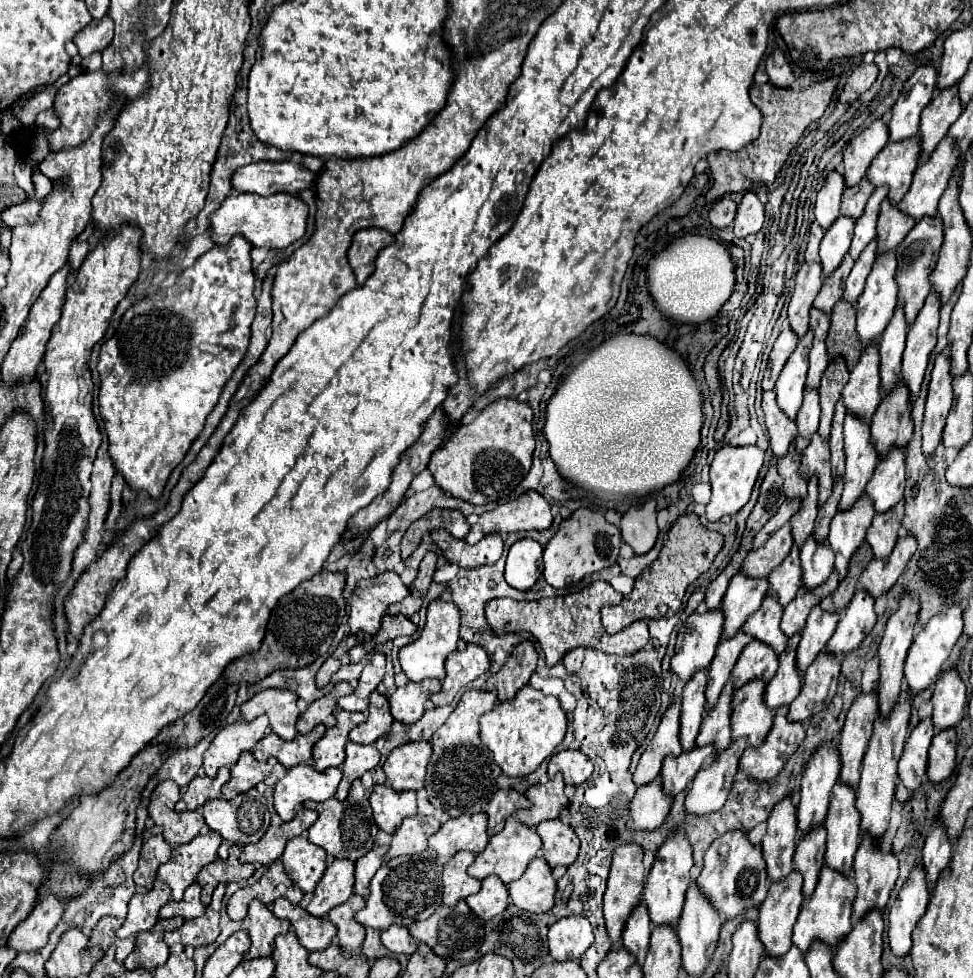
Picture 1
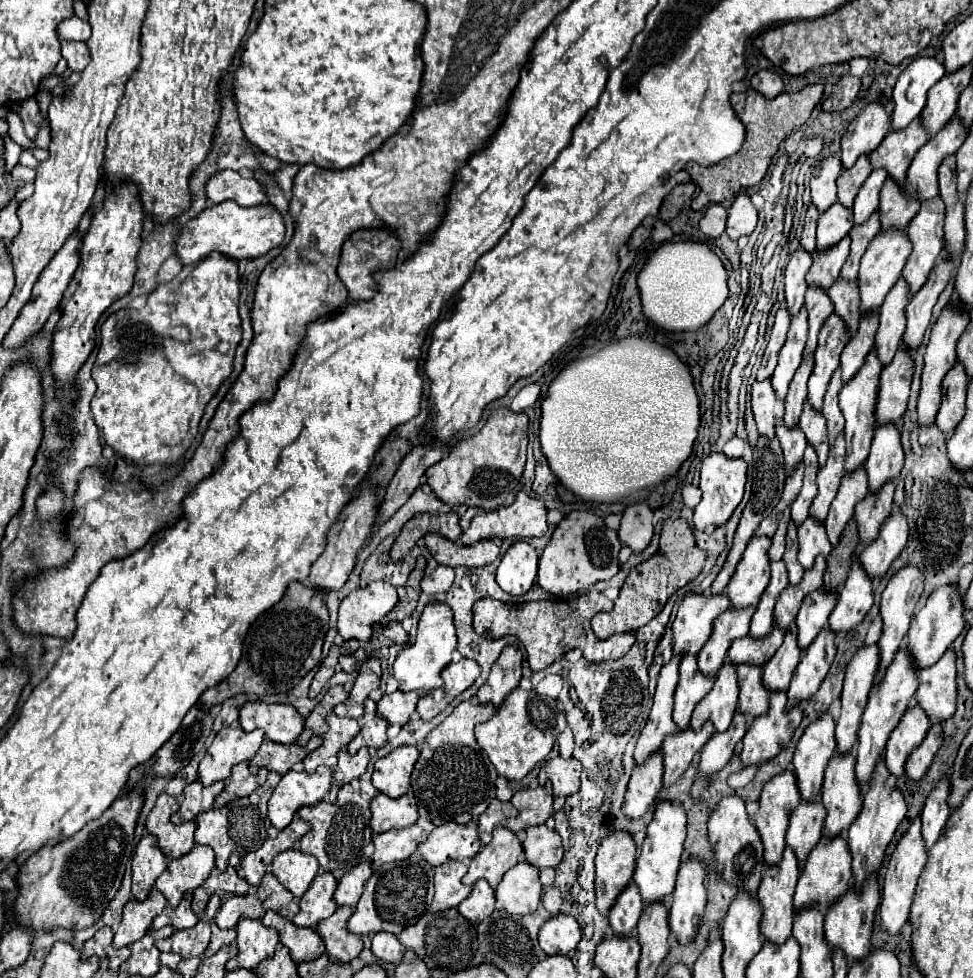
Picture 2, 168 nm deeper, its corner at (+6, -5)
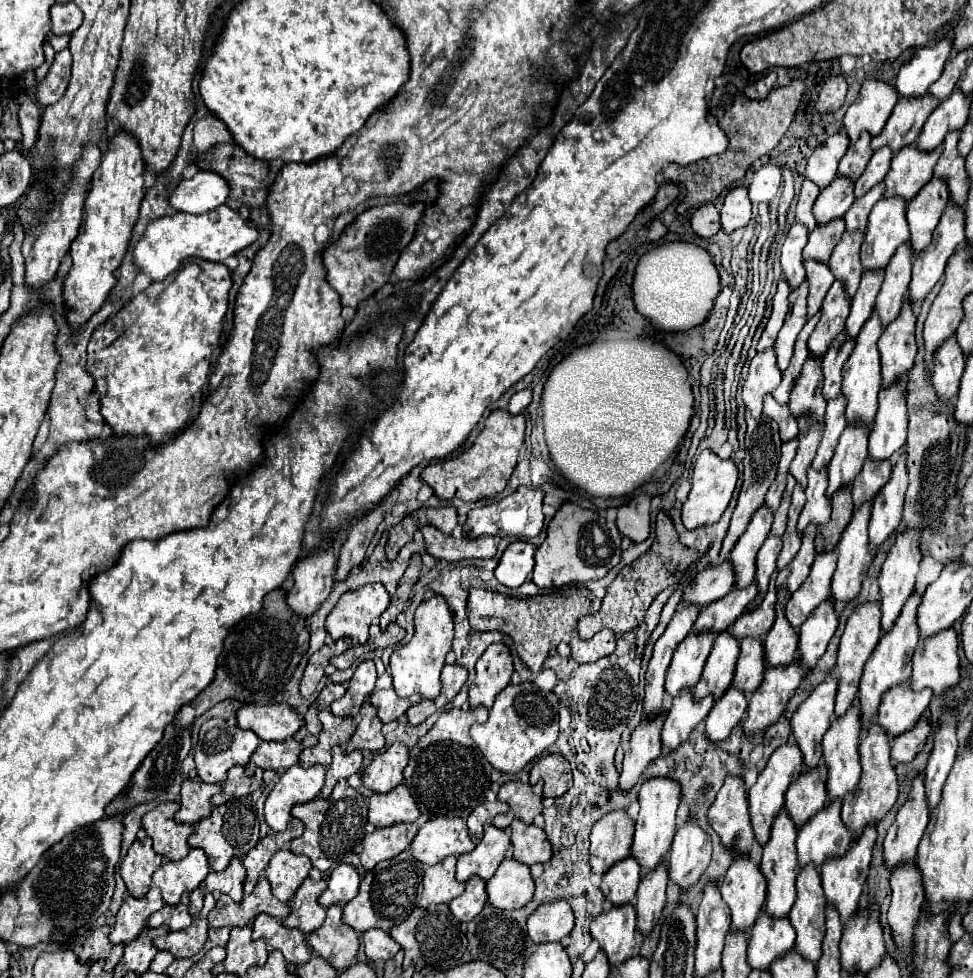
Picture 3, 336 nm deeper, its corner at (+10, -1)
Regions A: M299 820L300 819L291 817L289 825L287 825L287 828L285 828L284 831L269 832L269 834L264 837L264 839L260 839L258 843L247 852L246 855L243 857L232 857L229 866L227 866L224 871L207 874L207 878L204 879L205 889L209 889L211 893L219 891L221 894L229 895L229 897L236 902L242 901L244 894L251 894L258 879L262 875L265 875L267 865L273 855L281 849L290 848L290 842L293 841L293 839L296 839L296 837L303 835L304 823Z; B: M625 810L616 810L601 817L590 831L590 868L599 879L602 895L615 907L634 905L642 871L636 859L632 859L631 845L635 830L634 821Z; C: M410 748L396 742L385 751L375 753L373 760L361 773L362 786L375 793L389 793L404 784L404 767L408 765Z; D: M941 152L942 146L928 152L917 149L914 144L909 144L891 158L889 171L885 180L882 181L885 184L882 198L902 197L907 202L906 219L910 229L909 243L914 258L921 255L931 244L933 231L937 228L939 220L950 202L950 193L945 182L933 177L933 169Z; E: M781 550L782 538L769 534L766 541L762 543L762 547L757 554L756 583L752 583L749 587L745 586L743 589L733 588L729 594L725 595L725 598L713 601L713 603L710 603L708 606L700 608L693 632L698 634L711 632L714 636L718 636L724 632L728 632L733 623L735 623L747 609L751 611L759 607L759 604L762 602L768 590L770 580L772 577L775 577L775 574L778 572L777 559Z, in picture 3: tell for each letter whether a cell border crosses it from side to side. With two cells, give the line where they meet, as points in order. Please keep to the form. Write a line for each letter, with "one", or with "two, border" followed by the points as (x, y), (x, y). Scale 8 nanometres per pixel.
A: two, border (241, 857), (241, 863), (245, 870), (242, 883), (244, 893)
B: two, border (629, 856), (613, 864), (600, 879)
C: one
D: two, border (932, 176), (916, 195), (907, 202)
E: two, border (756, 583), (757, 593), (747, 608)

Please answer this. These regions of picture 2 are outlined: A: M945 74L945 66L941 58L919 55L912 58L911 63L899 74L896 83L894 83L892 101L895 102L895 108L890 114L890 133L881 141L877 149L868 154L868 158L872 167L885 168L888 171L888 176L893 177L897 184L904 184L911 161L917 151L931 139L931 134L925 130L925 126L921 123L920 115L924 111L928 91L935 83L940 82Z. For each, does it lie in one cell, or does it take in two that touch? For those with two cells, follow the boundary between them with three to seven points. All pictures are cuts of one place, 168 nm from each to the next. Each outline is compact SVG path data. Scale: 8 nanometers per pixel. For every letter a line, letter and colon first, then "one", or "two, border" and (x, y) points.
A: two, border (919, 118), (914, 118), (903, 129), (891, 130)

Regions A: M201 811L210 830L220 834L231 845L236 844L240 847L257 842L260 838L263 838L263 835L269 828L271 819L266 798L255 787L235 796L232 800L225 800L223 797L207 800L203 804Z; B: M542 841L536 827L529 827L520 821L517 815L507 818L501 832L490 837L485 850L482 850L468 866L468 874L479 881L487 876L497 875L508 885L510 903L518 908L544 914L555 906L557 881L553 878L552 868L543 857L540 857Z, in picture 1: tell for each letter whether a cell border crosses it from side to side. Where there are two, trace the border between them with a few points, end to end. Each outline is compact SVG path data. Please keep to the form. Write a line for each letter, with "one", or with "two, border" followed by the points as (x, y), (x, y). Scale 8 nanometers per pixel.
A: one
B: two, border (539, 857), (536, 857), (526, 867), (525, 871), (508, 885)

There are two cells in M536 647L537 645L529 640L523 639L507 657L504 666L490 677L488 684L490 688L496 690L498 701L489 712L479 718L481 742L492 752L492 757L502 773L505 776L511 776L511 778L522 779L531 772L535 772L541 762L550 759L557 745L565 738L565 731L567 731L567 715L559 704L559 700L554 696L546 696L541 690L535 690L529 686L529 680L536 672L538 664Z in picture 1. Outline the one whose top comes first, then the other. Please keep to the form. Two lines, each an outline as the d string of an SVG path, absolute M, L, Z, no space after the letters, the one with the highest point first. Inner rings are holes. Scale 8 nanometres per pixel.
M523 639L507 657L507 662L488 680L490 688L495 689L498 701L511 700L517 692L529 683L538 664L537 645Z
M529 683L511 700L497 701L489 712L479 718L479 736L505 776L526 777L543 761L550 759L557 745L565 738L567 715L554 696L546 696Z

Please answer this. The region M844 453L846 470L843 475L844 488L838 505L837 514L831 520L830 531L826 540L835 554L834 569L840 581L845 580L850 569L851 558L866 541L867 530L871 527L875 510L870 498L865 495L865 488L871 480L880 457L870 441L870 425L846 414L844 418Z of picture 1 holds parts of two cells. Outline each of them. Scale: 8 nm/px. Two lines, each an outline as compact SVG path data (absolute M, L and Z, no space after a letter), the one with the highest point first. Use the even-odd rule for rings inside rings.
M846 414L844 418L844 453L846 456L846 470L843 475L844 488L838 505L838 511L849 511L865 495L865 488L871 480L880 457L870 441L870 425L862 420Z
M863 495L851 510L837 511L831 520L826 543L835 554L834 569L840 581L845 580L851 558L866 541L875 514L871 499Z

